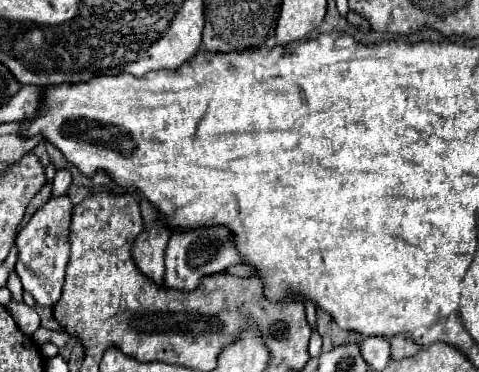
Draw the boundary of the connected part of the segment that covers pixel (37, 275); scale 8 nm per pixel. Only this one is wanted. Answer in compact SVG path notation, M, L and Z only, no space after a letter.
M66 195L54 197L30 217L30 221L24 225L24 229L18 235L16 273L24 289L36 299L36 303L46 305L46 307L52 307L60 299L64 271L66 271L66 263L70 255L70 243L68 243L70 215L72 215L70 199Z

